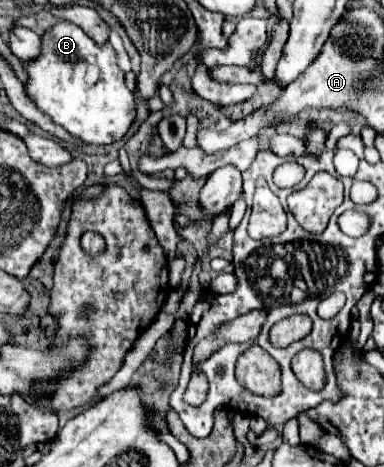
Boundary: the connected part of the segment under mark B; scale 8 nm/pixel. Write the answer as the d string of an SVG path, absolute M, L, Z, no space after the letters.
M57 22L43 32L39 56L21 64L27 72L29 100L71 136L89 144L111 144L129 130L135 98L125 86L125 72L117 66L117 52L109 42L97 44L77 24Z

